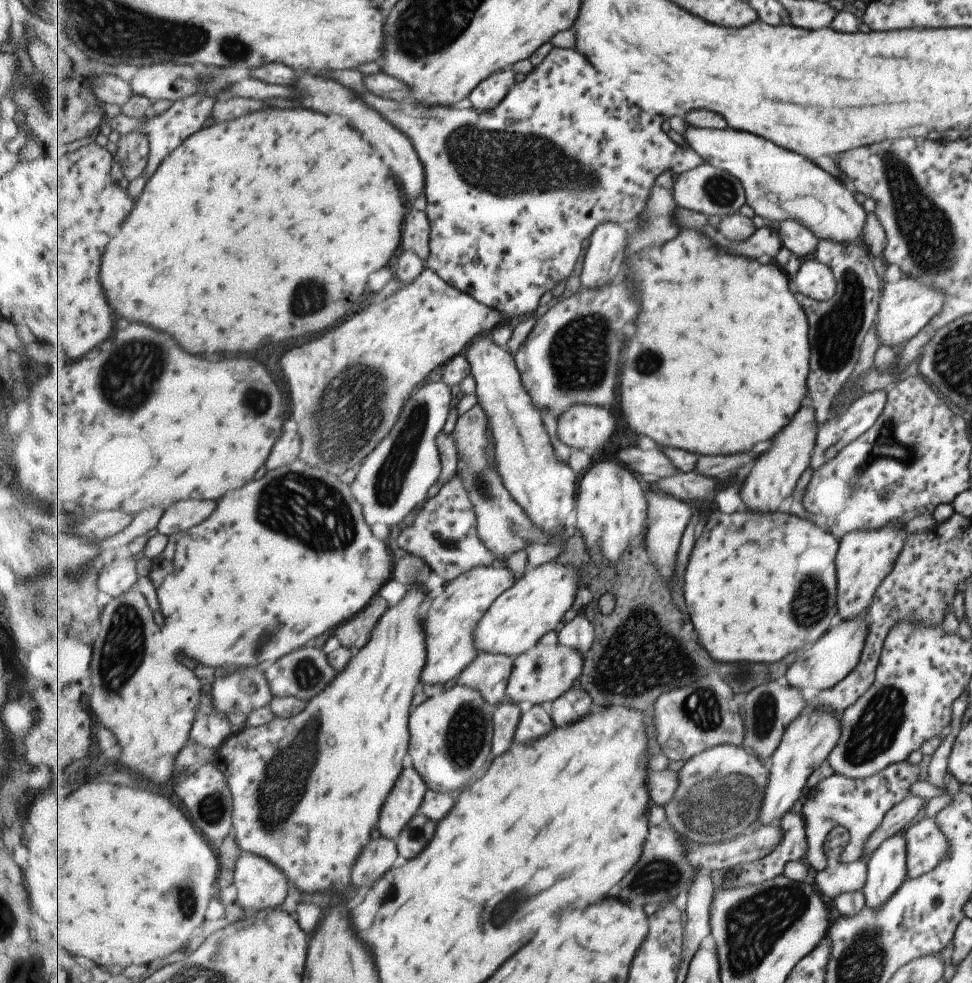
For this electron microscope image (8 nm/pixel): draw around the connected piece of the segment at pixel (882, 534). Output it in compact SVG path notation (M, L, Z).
M889 523L871 531L853 531L839 540L838 567L838 613L841 619L857 619L871 604L878 584L891 570L907 536L904 525Z

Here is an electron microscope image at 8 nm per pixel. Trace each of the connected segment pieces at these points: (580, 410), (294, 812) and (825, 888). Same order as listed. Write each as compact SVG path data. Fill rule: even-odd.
M587 403L570 406L558 416L556 433L574 449L597 452L615 432L615 416L609 408Z
M413 586L403 597L403 600L389 608L387 616L379 620L379 628L375 628L375 636L371 636L371 642L367 648L359 651L359 654L351 660L347 670L337 672L337 680L332 682L320 695L308 701L306 709L301 714L288 719L275 717L269 724L260 727L245 727L241 732L230 734L226 740L218 744L213 762L228 776L231 790L234 796L234 819L232 834L247 852L257 853L275 863L294 882L295 887L305 892L319 892L319 890L345 890L351 884L351 872L353 864L357 862L361 850L371 840L371 834L375 830L375 824L382 815L383 804L394 790L398 779L405 768L405 756L410 752L410 714L411 704L415 700L415 693L422 682L422 674L427 664L428 650L426 645L427 632L424 627L424 618L419 616L421 606L427 600L427 591L421 587Z
M833 858L827 868L816 874L814 884L821 897L834 897L835 900L842 892L861 890L866 875L866 864L862 859L845 864Z

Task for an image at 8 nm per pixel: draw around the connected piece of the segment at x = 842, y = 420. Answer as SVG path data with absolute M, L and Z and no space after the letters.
M879 389L861 394L844 413L831 416L825 424L818 426L811 464L814 470L825 465L841 448L873 426L884 407L886 391Z

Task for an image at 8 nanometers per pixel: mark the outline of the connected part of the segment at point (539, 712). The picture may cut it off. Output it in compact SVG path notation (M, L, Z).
M541 704L528 706L524 709L522 719L519 721L515 741L519 744L527 744L531 740L537 740L543 734L547 734L551 726L553 726L551 716Z

